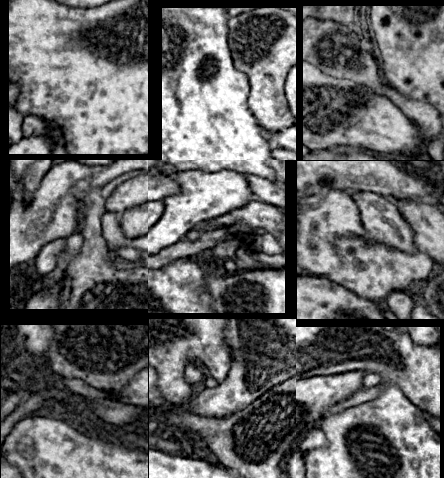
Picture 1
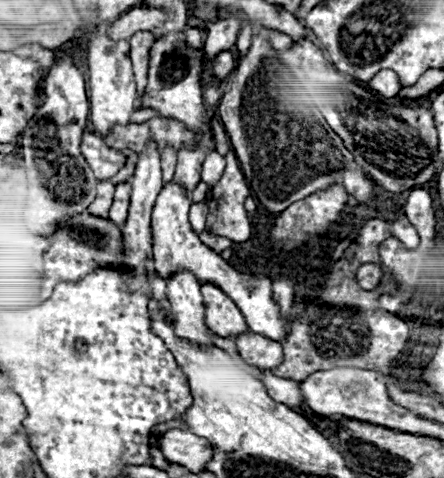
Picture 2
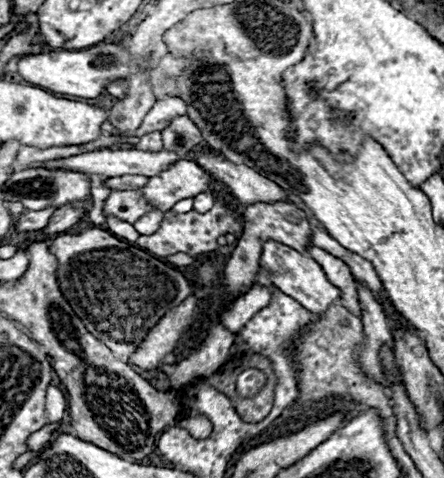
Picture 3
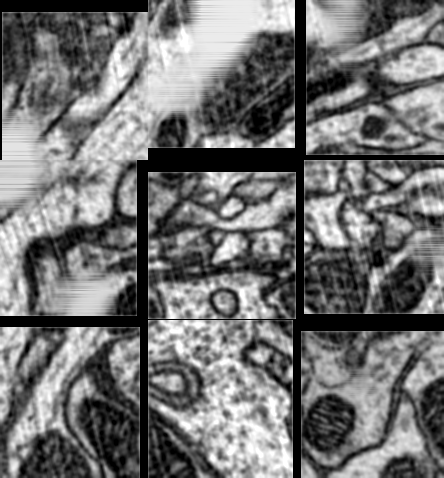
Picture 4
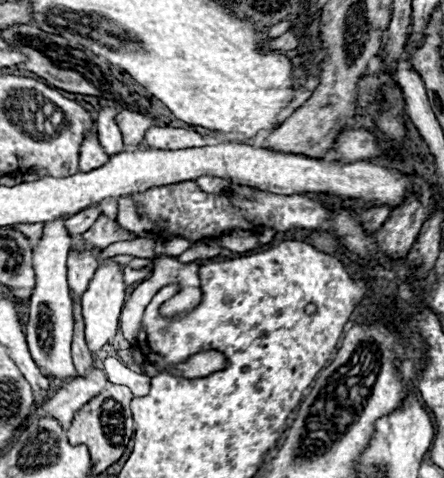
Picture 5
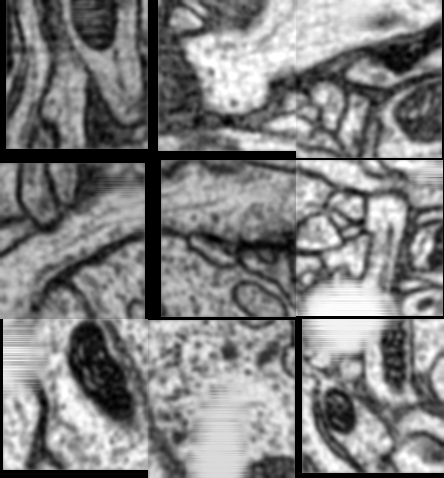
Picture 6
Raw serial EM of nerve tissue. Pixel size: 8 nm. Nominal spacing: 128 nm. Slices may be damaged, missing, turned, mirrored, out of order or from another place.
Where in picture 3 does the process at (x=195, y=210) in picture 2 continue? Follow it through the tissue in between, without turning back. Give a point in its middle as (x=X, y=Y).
(x=203, y=202)

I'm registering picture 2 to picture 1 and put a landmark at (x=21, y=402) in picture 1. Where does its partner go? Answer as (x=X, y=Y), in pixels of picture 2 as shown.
(x=430, y=385)

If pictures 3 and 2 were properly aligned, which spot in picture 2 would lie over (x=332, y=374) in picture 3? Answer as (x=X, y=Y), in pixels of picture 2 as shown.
(x=362, y=356)

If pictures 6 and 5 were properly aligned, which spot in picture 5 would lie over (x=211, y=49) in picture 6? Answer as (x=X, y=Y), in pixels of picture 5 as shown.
(x=242, y=71)

